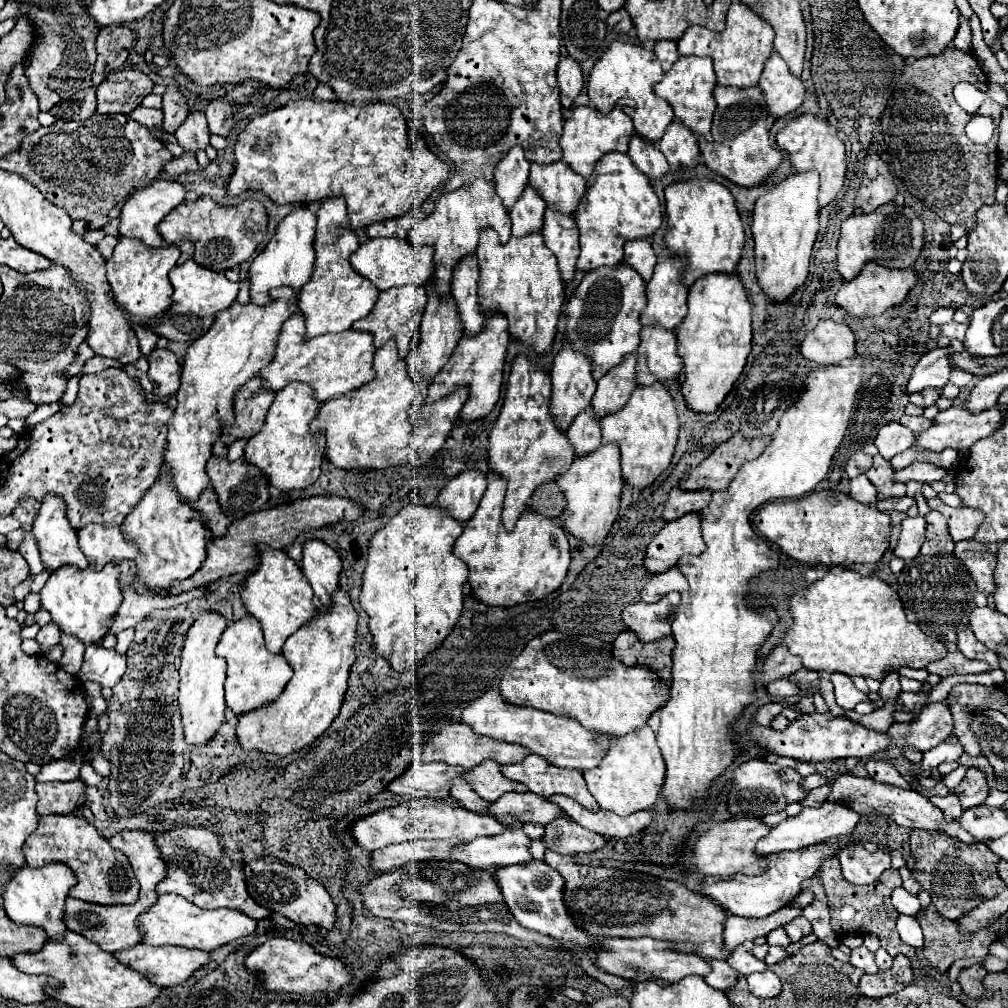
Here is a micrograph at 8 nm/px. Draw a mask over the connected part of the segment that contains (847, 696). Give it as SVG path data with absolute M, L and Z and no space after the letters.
M832 673L832 683L834 683L834 695L836 695L836 703L842 709L854 709L856 703L866 701L866 693L858 691L852 683L852 679L844 673Z

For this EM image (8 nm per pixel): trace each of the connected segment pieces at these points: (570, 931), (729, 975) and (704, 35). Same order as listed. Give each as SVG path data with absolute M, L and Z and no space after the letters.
M528 861L528 863L500 867L500 869L494 869L492 875L496 875L496 883L500 883L500 893L504 895L508 909L512 911L512 915L518 919L522 927L538 931L542 935L550 935L566 943L574 943L576 947L596 947L598 945L598 937L588 935L586 931L578 929L572 923L564 907L564 901L562 901L564 879L544 861Z
M708 959L712 971L704 977L704 981L714 987L714 989L720 989L720 991L726 991L730 989L736 981L738 981L738 973L722 959Z
M734 1L728 9L724 31L710 31L706 27L692 25L678 41L678 51L680 55L710 55L720 85L746 89L758 85L764 61L772 53L772 39L774 29L770 27L770 23L766 19L760 19L760 15L756 15L748 5Z

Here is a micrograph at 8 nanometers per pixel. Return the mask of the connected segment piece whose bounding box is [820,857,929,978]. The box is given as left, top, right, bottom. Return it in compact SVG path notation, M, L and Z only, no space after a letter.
M836 857L828 859L822 867L822 883L824 883L824 889L826 889L826 895L828 895L828 905L830 905L830 925L832 925L832 931L838 935L838 937L844 937L844 935L860 935L860 933L874 933L878 935L882 947L892 955L906 955L911 961L913 972L918 974L919 977L926 978L927 967L921 965L920 957L916 953L916 949L912 945L906 945L898 931L896 931L896 917L898 917L898 911L892 907L890 903L890 893L880 893L882 887L890 887L890 885L900 885L900 875L894 867L890 867L888 871L884 871L884 875L880 875L880 879L872 885L852 885L848 881L842 879L840 875L840 863Z

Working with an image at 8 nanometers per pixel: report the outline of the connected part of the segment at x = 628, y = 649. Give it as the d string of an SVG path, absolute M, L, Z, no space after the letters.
M622 631L612 643L612 655L628 665L644 665L654 673L670 673L672 647L674 647L672 637L642 643L632 631Z

